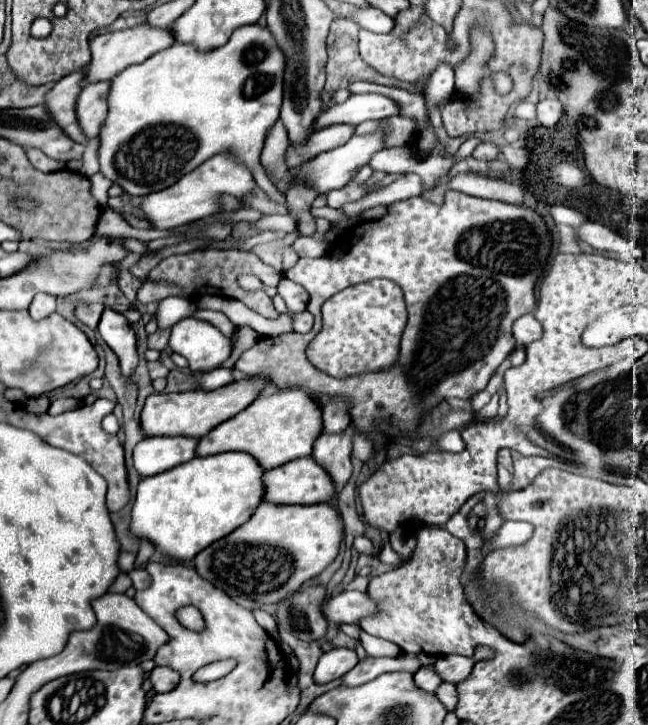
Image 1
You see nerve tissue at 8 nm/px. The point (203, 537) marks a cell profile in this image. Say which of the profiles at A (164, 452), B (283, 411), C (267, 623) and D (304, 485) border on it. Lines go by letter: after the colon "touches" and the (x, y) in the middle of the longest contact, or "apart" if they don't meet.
A: touches (171, 468)
B: touches (234, 451)
C: apart
D: touches (263, 484)

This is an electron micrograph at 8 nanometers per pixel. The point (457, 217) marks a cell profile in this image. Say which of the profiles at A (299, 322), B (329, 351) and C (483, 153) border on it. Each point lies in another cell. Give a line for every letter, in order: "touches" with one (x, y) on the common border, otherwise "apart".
A: touches (312, 325)
B: touches (322, 326)
C: apart

